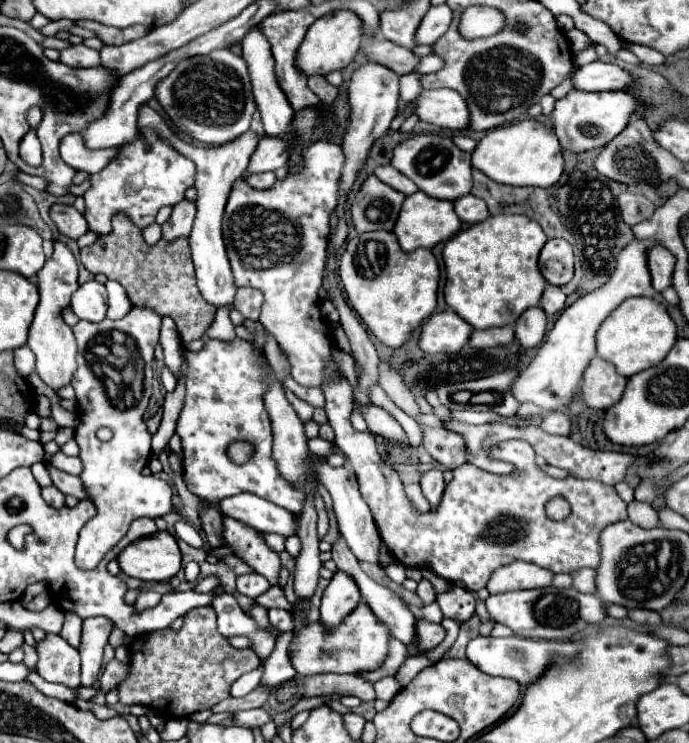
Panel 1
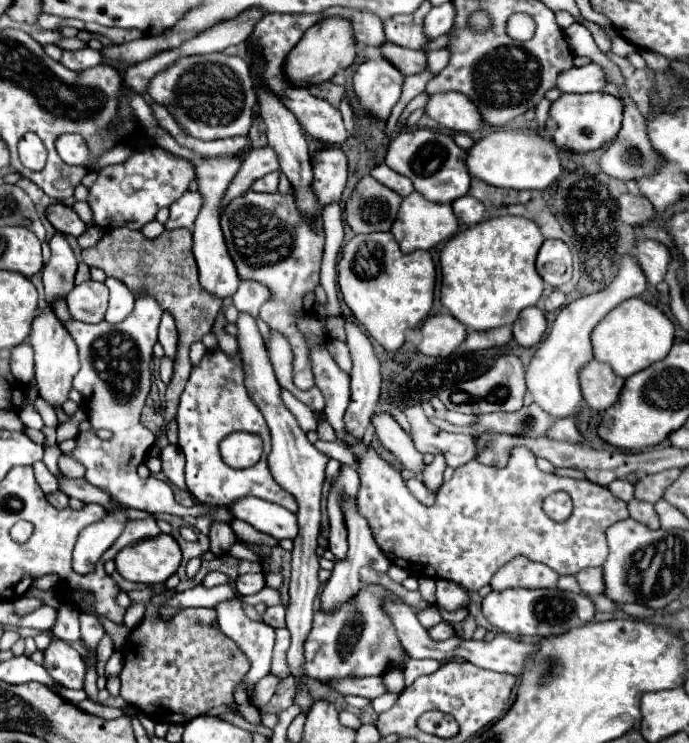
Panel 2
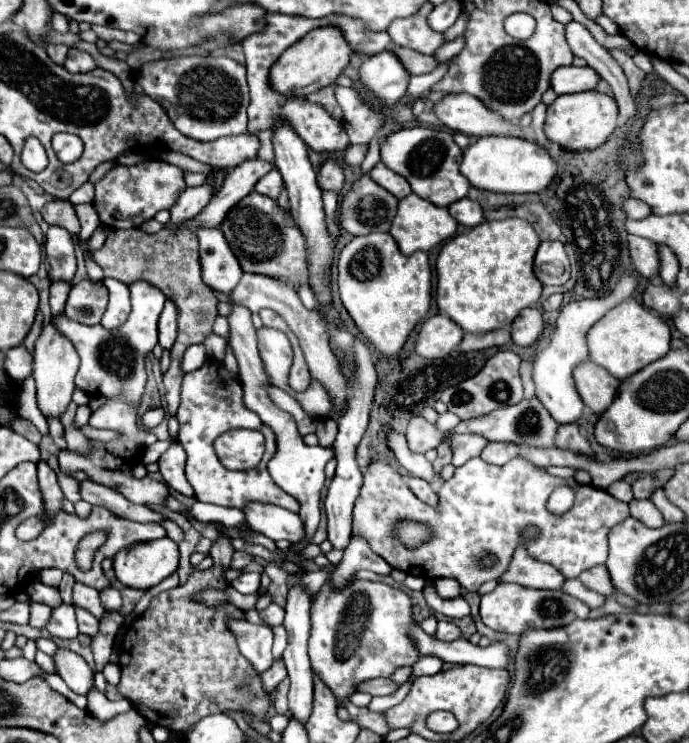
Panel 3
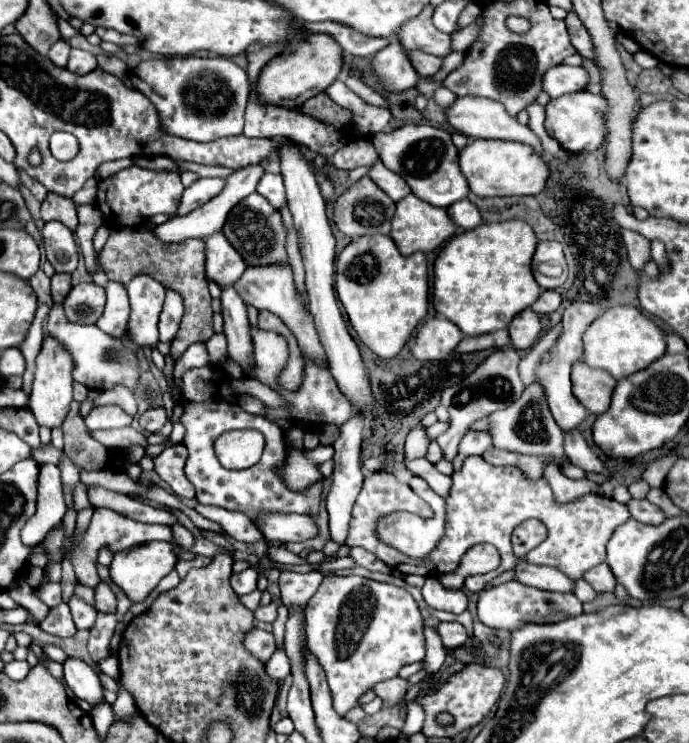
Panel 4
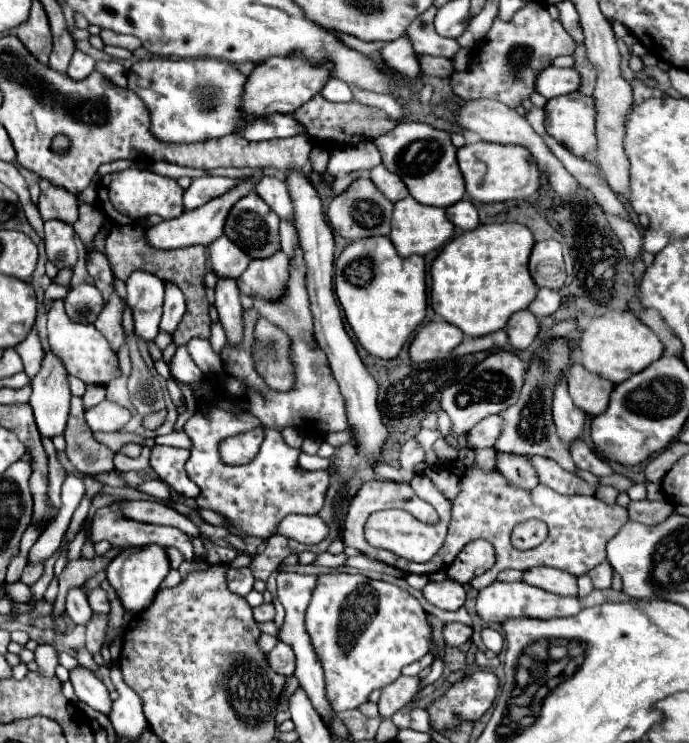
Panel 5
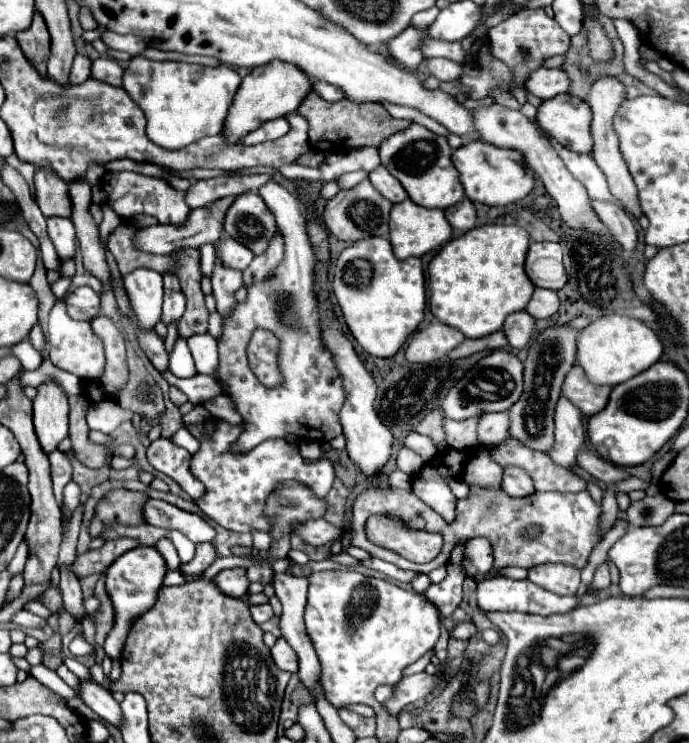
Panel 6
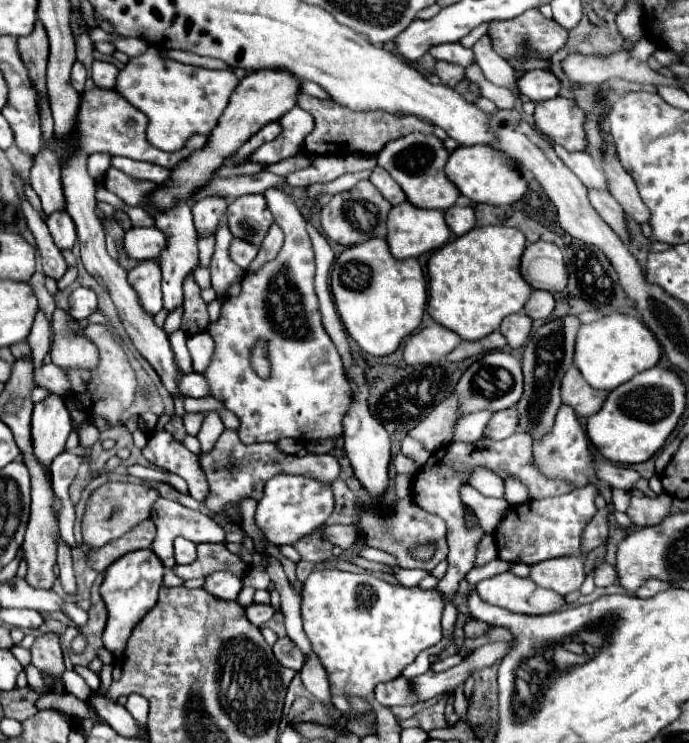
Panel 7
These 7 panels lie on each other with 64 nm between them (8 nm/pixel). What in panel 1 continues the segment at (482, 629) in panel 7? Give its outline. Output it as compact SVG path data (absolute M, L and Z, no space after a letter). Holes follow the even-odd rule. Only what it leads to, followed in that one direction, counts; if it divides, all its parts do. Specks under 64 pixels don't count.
M418 618L416 622L416 650L424 652L438 646L444 640L444 628L440 624L432 624L428 620Z

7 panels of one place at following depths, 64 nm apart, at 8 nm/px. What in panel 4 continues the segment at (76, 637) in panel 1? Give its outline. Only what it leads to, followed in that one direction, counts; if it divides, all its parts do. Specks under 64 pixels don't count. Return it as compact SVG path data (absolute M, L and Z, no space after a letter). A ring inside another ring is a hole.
M60 604L60 606L54 606L52 612L48 614L48 618L42 622L42 628L46 632L52 632L56 636L74 636L76 634L76 624L70 616L70 608L66 604Z

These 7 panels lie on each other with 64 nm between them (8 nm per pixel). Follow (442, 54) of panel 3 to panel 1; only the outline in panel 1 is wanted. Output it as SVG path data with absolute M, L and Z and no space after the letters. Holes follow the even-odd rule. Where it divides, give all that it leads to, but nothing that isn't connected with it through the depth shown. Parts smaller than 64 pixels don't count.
M428 54L420 60L420 66L416 66L416 72L418 74L432 74L440 68L442 68L442 58L436 56L436 54Z

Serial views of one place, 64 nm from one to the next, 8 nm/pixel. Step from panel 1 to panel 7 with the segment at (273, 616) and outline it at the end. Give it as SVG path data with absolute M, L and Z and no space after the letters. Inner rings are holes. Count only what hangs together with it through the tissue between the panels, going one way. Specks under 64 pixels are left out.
M250 604L246 608L246 614L248 614L248 620L254 624L254 626L262 626L266 620L272 618L276 610L272 606L266 606L266 604Z

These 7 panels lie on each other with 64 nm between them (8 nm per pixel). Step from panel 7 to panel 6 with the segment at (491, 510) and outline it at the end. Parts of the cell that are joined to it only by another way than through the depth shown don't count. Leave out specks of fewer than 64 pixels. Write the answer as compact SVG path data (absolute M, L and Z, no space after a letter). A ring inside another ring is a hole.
M456 478L456 480L448 480L448 486L452 488L452 494L456 498L468 498L470 490L468 490L468 484L462 480L462 478Z

